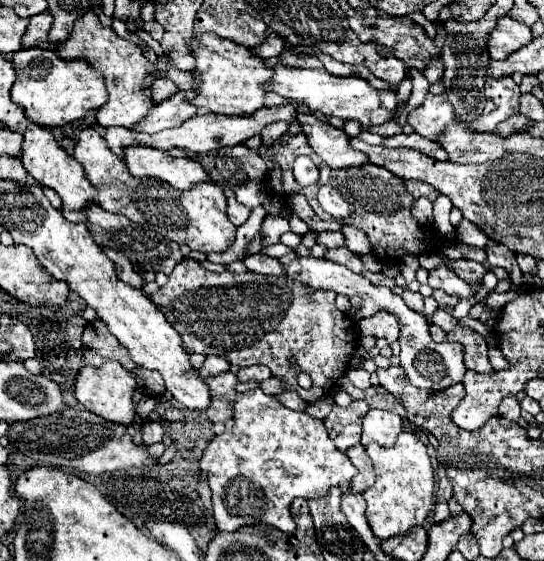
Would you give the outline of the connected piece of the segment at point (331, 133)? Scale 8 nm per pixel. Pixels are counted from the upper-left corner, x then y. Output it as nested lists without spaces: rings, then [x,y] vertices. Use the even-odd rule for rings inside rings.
[[[297,113],[295,121],[301,125],[301,131],[305,133],[313,151],[331,169],[345,169],[349,165],[367,163],[367,157],[349,145],[349,135],[345,131],[339,131],[333,125],[319,121],[311,113]]]

